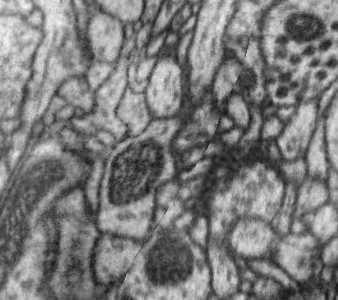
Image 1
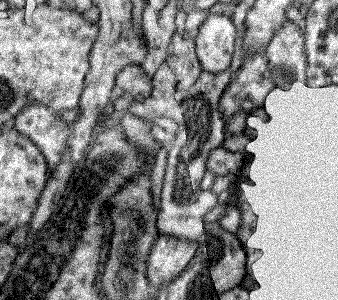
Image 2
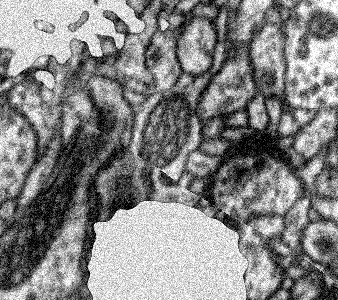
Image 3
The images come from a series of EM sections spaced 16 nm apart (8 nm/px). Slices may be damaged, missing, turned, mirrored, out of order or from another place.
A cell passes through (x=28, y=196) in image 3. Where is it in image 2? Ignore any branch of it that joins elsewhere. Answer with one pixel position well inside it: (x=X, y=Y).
(x=46, y=206)

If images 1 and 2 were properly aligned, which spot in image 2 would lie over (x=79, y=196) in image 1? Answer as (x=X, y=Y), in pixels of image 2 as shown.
(x=143, y=191)

